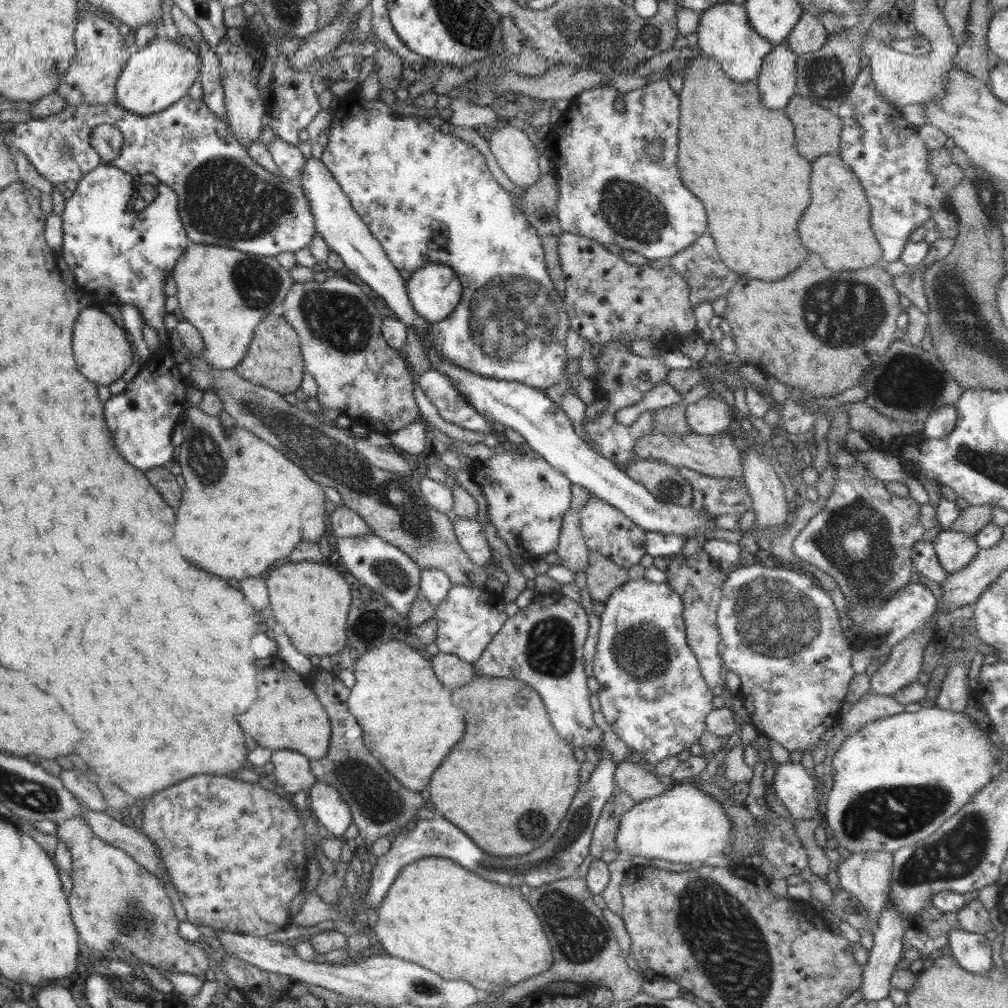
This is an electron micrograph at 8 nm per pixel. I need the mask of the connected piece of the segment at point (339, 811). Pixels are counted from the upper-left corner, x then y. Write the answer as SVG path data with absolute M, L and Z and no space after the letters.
M316 781L309 790L310 806L317 816L319 825L329 836L341 838L353 823L348 804L335 787L324 781Z

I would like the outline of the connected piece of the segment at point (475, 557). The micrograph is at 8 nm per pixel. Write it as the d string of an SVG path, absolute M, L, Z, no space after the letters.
M458 519L453 523L456 538L464 552L473 560L474 564L490 567L490 545L486 540L482 526L474 519Z

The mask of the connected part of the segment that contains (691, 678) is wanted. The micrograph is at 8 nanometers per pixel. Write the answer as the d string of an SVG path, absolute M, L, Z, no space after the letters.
M645 578L628 580L604 603L592 672L592 677L603 688L598 693L599 711L620 740L634 750L635 755L646 758L653 765L690 749L707 728L706 717L714 708L714 695L702 678L698 660L687 640L682 599L666 583Z

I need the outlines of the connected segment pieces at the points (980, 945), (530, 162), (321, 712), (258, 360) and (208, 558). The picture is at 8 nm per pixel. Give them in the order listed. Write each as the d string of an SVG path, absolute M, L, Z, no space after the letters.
M952 930L947 934L948 944L956 962L973 973L985 973L994 967L991 944L984 934Z
M504 122L503 126L492 127L488 130L490 132L490 138L488 140L490 150L495 156L500 168L506 173L506 176L514 185L519 189L522 187L528 187L537 183L542 174L538 168L537 149L535 145L528 139L528 135L524 133L524 128L514 127L509 125L508 122Z
M278 655L268 658L259 658L255 665L262 680L258 680L258 696L254 704L246 711L246 714L238 716L238 724L244 730L246 736L254 738L257 744L273 750L290 749L302 753L311 759L319 759L327 755L332 727L328 713L318 702L314 691L309 687L303 676L290 669Z
M273 313L265 316L256 327L246 356L233 369L244 380L282 396L295 393L301 387L306 371L298 333L283 316Z
M189 407L185 411L187 423L191 423L194 429L185 431L185 442L176 448L175 460L180 462L182 466L182 476L186 480L186 490L182 494L182 504L178 506L180 512L176 512L176 526L174 526L174 534L176 534L176 546L178 550L190 560L194 562L196 566L200 566L202 570L210 572L210 574L218 574L220 578L236 578L238 581L242 581L250 577L263 576L273 566L272 562L276 564L286 561L286 556L294 550L294 546L302 540L313 540L319 542L320 536L326 532L326 508L324 507L324 501L326 497L322 492L322 486L317 482L314 482L297 464L294 464L291 460L288 460L282 452L274 449L266 442L260 440L260 438L254 436L253 432L246 430L245 428L234 425L230 431L224 431L224 427L221 425L220 417L212 417L202 412L198 407Z

